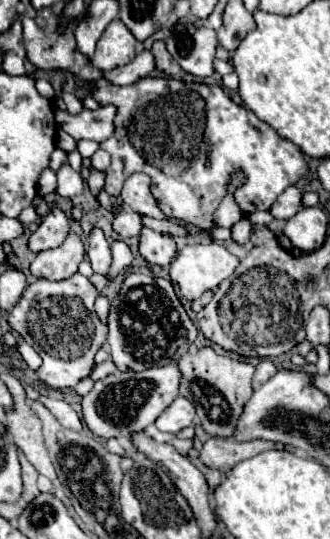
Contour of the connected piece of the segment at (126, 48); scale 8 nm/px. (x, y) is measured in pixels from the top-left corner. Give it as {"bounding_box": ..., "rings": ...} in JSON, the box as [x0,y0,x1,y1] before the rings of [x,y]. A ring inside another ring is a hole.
{"bounding_box":[91,20,137,72],"rings":[[[113,20],[97,42],[97,50],[91,58],[91,64],[101,72],[109,72],[117,66],[125,66],[135,58],[137,40],[131,30],[121,22]]]}

